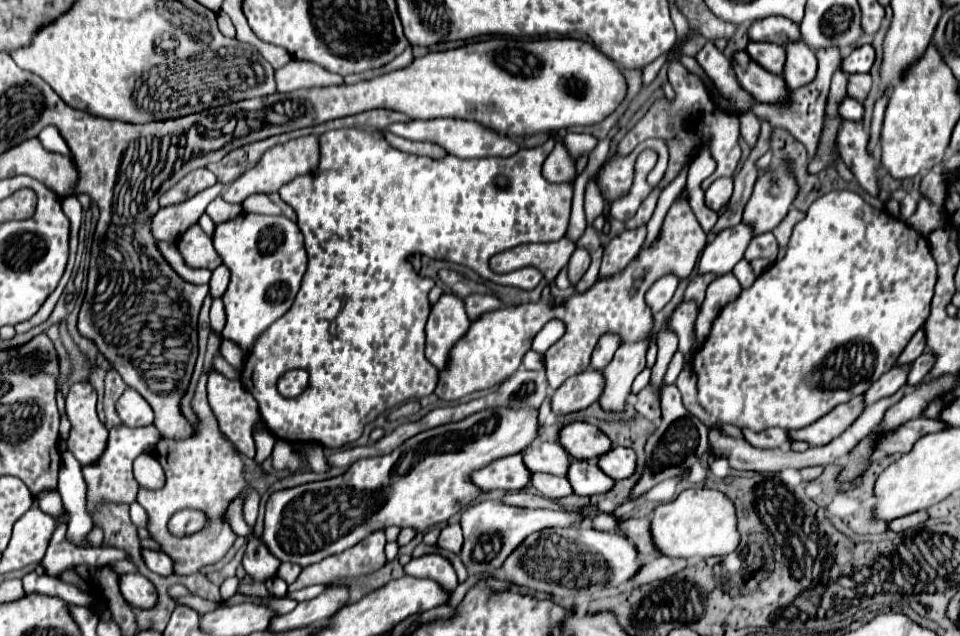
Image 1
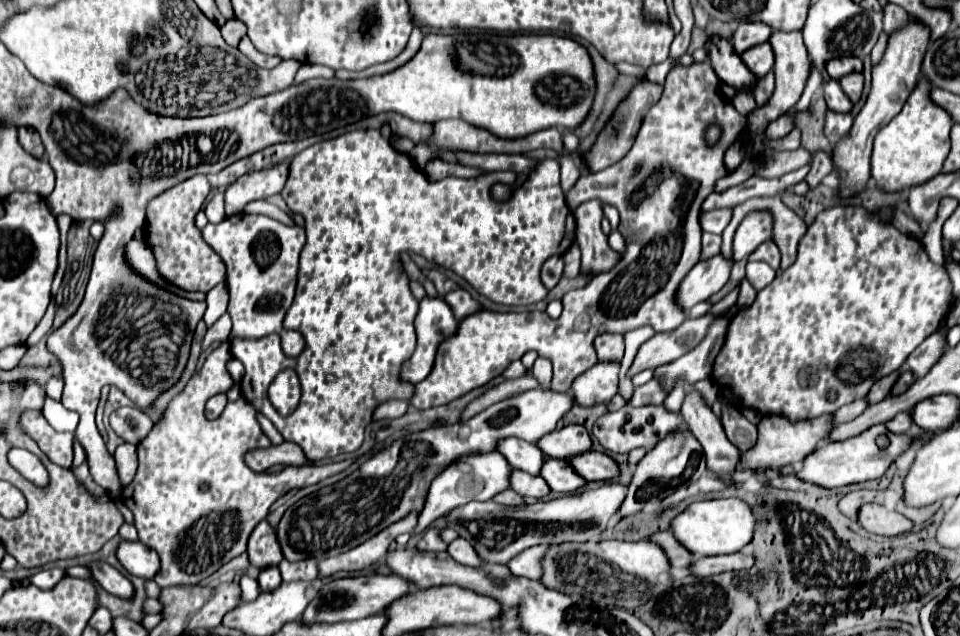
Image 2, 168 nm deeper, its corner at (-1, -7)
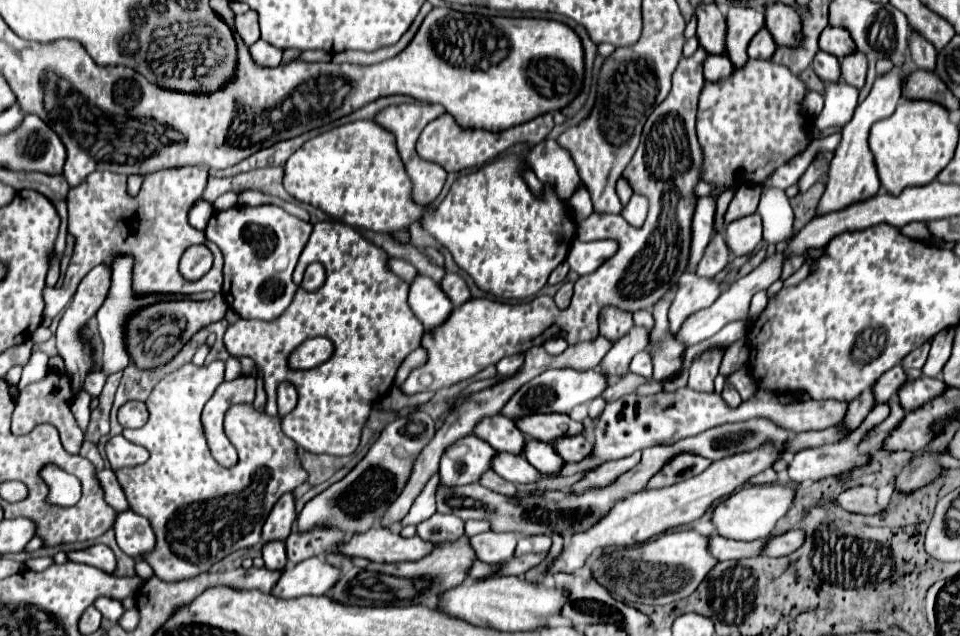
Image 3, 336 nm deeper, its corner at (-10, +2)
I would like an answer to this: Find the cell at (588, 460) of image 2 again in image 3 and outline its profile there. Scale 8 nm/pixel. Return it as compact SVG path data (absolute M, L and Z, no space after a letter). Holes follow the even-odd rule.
M581 434L557 438L557 442L551 442L551 446L553 450L557 450L557 454L561 454L565 462L581 462L591 452L591 444Z

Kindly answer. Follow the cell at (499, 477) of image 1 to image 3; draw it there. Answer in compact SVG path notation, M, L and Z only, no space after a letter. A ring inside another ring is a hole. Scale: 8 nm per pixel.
M473 434L459 438L441 456L441 484L461 486L477 482L477 478L489 470L489 462L495 454L487 442Z

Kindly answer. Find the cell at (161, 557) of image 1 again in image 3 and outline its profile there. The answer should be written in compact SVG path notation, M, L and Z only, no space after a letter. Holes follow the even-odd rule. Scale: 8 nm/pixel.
M133 510L119 512L113 530L119 548L131 558L143 556L145 552L151 552L155 546L155 536L149 526L149 520Z

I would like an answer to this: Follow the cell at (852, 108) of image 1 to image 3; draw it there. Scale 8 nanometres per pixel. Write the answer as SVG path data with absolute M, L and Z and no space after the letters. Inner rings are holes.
M819 50L819 54L813 58L813 68L815 74L823 80L823 82L837 82L839 80L839 60L833 54L827 54L823 50Z

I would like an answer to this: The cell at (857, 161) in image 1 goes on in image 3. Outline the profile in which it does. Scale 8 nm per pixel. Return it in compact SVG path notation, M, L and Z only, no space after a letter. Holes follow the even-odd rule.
M843 80L825 84L825 108L815 118L815 126L825 130L829 126L845 126L855 112L857 90Z

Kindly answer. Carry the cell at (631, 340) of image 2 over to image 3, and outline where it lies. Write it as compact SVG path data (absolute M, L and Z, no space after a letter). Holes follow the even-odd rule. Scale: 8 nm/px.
M637 310L637 312L633 312L633 320L635 320L637 326L645 326L645 328L649 328L649 330L651 330L651 326L653 326L651 310Z

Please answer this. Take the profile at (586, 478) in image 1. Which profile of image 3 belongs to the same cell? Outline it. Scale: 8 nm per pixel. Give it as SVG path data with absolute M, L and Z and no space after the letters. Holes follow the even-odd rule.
M527 440L525 442L525 454L527 462L531 466L535 466L541 474L555 474L561 470L563 460L561 456L553 450L551 444L545 442L537 442L537 440Z

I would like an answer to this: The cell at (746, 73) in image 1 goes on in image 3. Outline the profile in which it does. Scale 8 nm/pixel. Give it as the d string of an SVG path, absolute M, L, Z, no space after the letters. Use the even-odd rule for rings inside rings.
M699 4L695 8L699 44L709 54L725 54L725 16L715 4Z

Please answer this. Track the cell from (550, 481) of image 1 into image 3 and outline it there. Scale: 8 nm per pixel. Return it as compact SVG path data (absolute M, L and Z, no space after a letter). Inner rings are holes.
M495 454L491 470L513 484L515 482L529 484L529 482L537 482L541 478L541 474L529 462L525 462L525 458L521 454Z

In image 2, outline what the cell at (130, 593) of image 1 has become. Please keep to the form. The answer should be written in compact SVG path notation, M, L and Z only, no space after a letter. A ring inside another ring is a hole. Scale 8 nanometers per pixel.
M90 563L88 567L92 569L94 581L98 581L108 593L120 599L134 599L134 585L118 569L110 567L108 563Z

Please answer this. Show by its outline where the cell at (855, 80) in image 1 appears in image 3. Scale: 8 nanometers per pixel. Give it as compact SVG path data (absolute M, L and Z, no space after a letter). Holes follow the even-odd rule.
M861 52L849 54L845 58L841 58L841 78L851 84L857 86L857 90L863 88L865 84L865 72L867 72L867 58Z

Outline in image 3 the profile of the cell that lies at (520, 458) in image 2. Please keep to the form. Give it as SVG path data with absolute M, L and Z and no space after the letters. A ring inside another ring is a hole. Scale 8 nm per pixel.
M495 414L491 418L481 418L473 428L473 434L485 442L489 442L497 452L521 454L525 446L525 436L517 430L513 420L503 414Z

